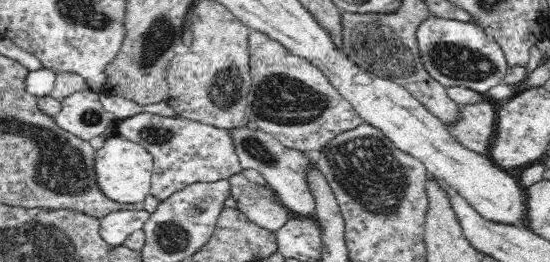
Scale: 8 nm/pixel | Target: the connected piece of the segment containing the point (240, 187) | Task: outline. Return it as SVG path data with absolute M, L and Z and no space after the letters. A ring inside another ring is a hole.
M241 173L232 175L228 180L237 209L251 222L276 233L289 221L291 213L288 207L271 188L251 182Z

